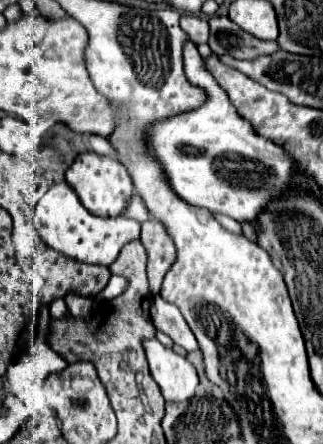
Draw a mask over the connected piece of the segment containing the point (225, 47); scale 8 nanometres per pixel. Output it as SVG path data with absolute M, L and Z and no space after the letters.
M211 16L209 18L209 46L213 54L231 54L233 58L253 60L257 56L269 56L279 52L277 40L261 40L253 34L241 30L227 16Z

